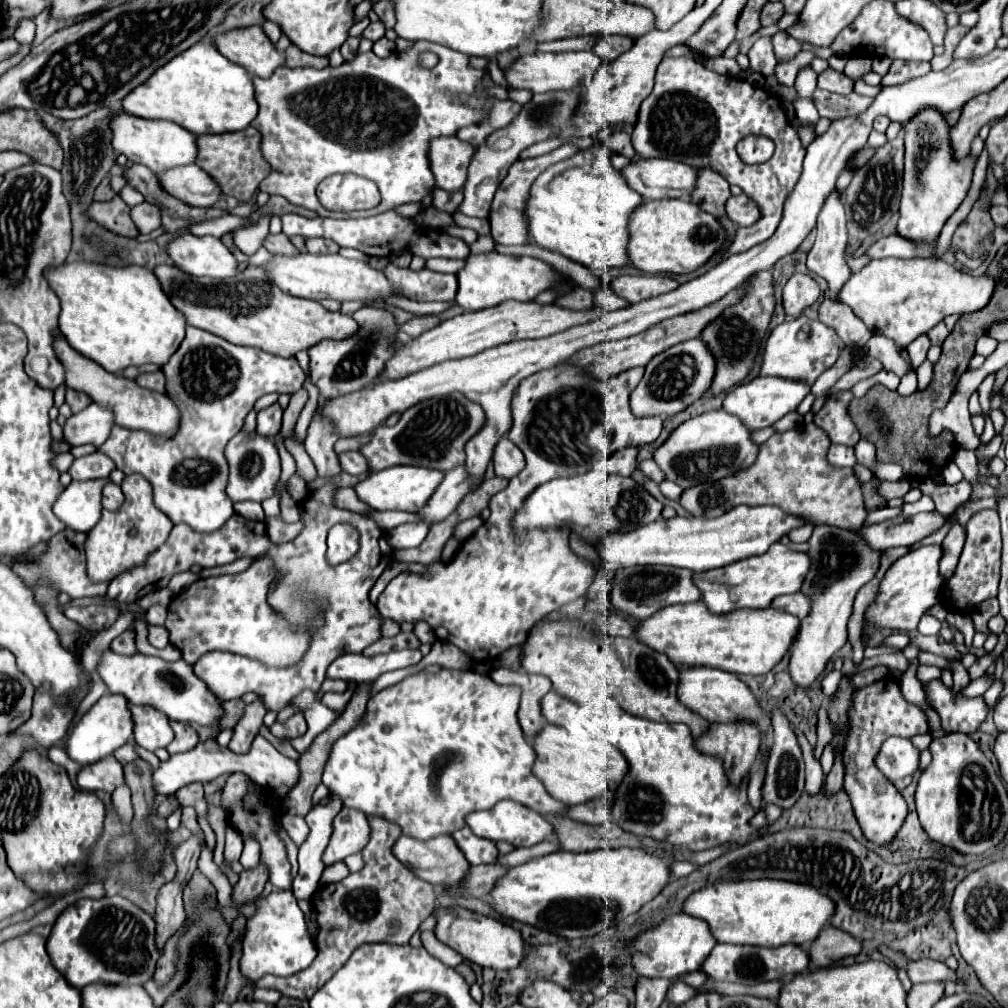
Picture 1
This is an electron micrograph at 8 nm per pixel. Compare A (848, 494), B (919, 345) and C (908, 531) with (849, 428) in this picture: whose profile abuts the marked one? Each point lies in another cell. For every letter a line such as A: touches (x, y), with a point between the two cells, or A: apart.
A: touches (823, 430)
B: apart
C: apart

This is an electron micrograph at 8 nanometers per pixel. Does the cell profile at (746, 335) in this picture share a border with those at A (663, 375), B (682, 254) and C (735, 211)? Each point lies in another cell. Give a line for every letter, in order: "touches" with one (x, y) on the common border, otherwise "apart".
A: touches (714, 362)
B: apart
C: apart

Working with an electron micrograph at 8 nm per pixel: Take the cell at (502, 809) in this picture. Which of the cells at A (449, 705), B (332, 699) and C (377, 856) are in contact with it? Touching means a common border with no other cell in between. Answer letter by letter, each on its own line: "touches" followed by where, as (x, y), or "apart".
A: touches (502, 800)
B: apart
C: apart

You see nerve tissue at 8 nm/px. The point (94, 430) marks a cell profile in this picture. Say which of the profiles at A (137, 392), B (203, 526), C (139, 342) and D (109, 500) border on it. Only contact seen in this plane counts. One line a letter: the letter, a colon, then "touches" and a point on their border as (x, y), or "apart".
A: touches (107, 408)
B: touches (108, 436)
C: apart
D: apart

